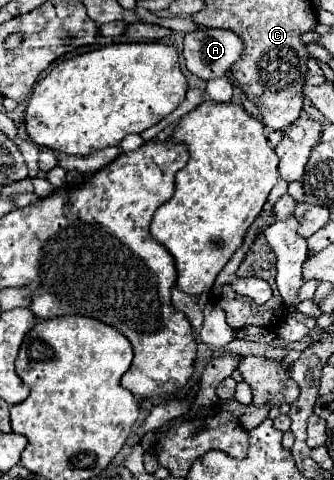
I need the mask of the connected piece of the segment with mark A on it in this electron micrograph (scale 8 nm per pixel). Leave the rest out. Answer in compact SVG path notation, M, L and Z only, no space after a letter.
M200 28L184 38L186 68L202 80L226 76L230 66L242 56L242 40L232 30Z

